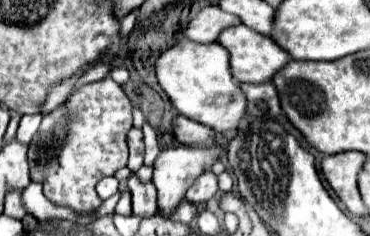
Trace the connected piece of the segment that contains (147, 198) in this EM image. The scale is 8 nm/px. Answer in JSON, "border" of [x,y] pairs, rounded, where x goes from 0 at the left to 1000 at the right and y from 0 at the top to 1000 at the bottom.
{"border":[[[346,750],[346,801],[357,818],[357,894],[378,928],[400,928],[432,903],[422,869],[422,792],[411,775],[378,775],[373,750]]]}

